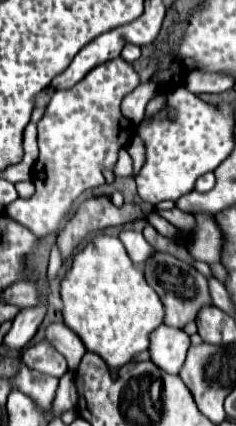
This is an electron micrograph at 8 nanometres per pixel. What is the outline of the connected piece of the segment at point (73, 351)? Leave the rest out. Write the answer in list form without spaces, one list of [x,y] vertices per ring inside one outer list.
[[[50,324],[46,328],[46,340],[52,342],[52,346],[68,360],[68,368],[70,372],[74,372],[82,360],[82,356],[86,354],[86,348],[82,346],[82,340],[66,326],[66,324]]]

